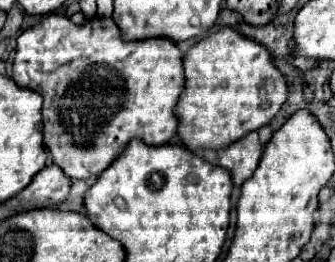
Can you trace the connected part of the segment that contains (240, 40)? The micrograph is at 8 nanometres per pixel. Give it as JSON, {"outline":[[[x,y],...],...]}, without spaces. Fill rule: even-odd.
{"outline":[[[223,26],[219,32],[199,40],[183,58],[185,62],[185,90],[175,108],[179,116],[179,138],[189,150],[199,148],[225,148],[241,136],[259,130],[269,124],[279,108],[287,100],[287,82],[281,76],[275,62],[271,62],[271,52],[265,46],[259,46],[253,38],[239,34],[231,26]]]}

